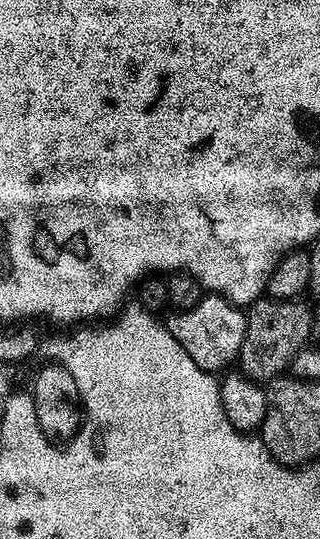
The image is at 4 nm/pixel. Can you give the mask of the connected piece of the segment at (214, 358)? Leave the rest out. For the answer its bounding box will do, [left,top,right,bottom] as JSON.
[165,294,247,373]

